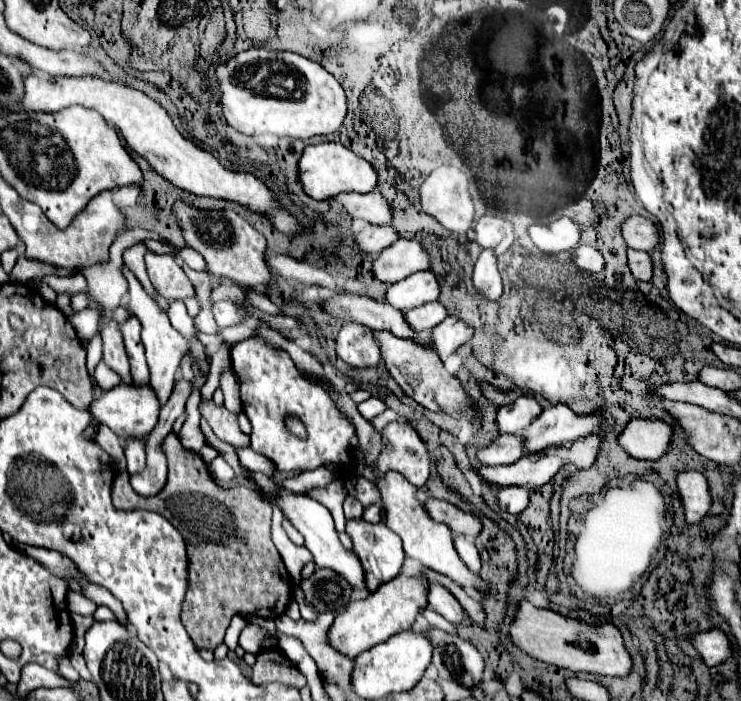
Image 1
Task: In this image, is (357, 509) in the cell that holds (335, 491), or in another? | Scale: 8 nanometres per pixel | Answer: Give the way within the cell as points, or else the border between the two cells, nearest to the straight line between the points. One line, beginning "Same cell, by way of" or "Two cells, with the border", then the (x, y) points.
Two cells, with the border (346, 521), (344, 516), (343, 503), (345, 497), (348, 494)

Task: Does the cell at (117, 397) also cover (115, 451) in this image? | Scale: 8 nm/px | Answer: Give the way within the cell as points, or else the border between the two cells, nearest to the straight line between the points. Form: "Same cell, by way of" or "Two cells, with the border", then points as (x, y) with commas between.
Two cells, with the border (97, 424), (107, 425), (124, 442)

